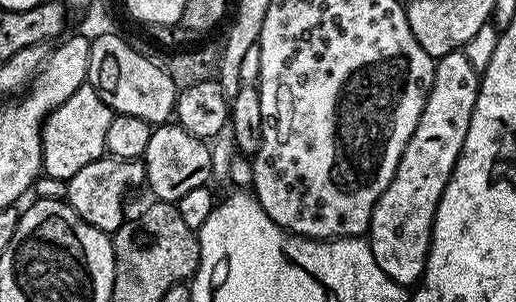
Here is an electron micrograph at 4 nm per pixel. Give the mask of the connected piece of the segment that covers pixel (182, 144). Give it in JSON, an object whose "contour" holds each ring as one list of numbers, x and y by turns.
{"contour":[[167,121,151,130,144,162,145,186,150,187,155,200,164,203,177,204,178,199,184,197,184,193,197,187,205,187,212,179,211,144,207,140,197,139,174,121]]}

